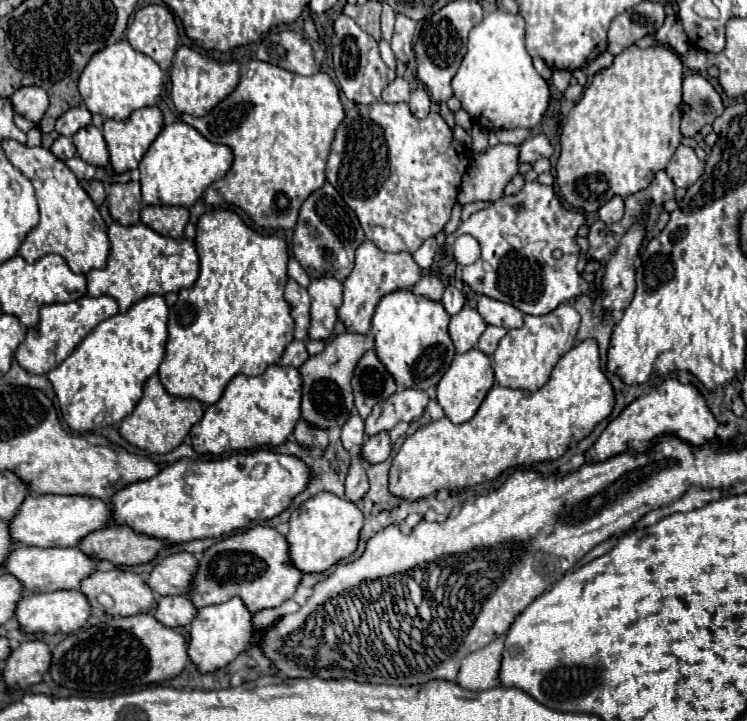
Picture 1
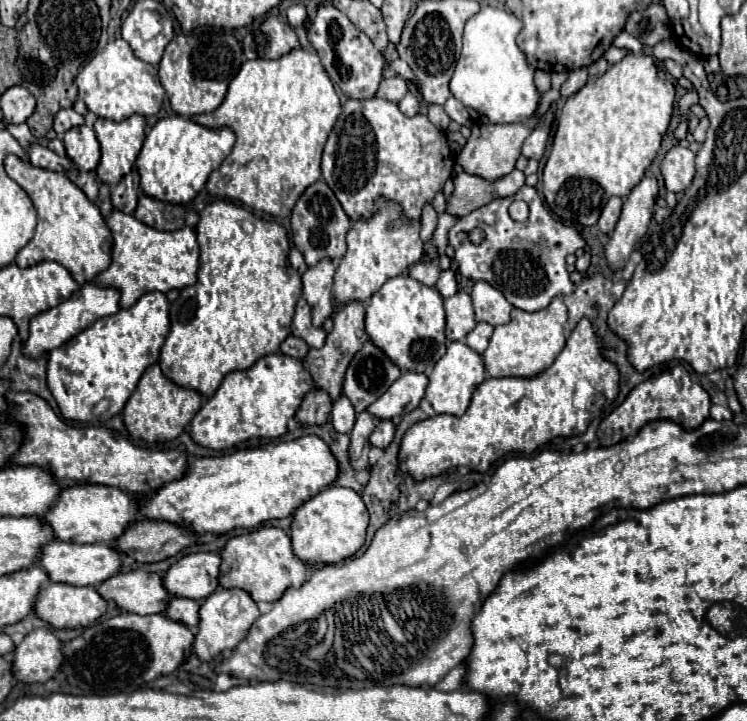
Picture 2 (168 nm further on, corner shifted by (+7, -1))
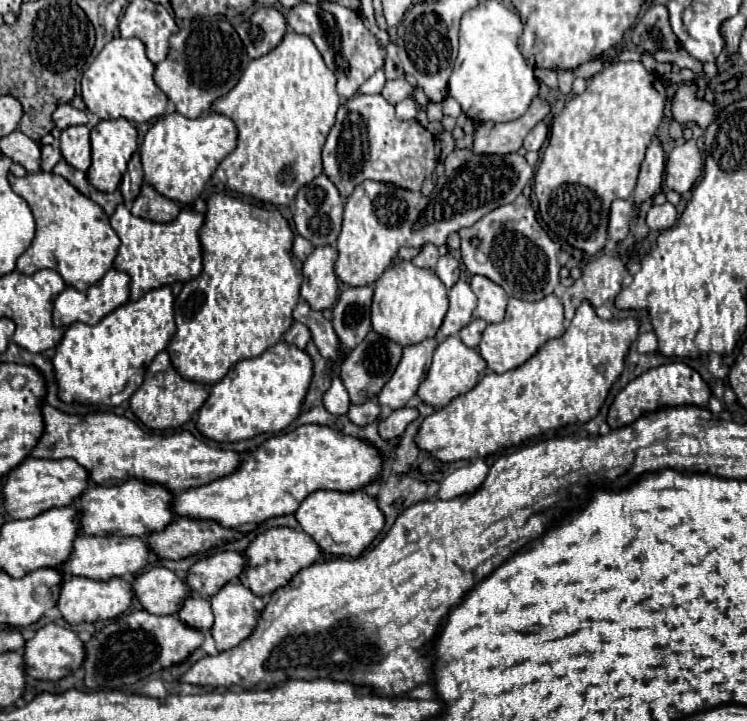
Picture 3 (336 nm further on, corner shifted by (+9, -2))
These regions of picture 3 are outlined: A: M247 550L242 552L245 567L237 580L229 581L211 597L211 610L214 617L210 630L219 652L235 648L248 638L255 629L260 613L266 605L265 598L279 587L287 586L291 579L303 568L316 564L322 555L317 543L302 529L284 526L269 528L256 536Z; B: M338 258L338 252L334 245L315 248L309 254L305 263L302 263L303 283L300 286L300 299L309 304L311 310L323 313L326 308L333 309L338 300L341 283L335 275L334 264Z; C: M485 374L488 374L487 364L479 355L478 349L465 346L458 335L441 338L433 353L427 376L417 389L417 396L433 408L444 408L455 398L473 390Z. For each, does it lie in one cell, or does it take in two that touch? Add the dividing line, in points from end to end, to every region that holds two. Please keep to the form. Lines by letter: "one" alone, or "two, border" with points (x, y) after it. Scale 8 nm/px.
A: two, border (237, 580), (256, 595), (264, 598)
B: one
C: one

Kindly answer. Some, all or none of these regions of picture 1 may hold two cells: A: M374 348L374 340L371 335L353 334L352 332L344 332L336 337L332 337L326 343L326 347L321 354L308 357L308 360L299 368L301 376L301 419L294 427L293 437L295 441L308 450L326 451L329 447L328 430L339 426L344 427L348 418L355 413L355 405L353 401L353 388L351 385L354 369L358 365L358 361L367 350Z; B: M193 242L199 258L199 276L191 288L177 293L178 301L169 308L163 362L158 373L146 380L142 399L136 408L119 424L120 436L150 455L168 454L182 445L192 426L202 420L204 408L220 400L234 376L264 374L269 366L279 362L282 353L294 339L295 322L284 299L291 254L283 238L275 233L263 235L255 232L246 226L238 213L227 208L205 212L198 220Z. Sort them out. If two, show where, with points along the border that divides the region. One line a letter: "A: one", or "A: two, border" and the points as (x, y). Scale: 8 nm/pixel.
A: two, border (301, 419), (310, 426), (327, 431)
B: two, border (157, 374), (159, 382), (171, 395), (197, 399), (204, 407)

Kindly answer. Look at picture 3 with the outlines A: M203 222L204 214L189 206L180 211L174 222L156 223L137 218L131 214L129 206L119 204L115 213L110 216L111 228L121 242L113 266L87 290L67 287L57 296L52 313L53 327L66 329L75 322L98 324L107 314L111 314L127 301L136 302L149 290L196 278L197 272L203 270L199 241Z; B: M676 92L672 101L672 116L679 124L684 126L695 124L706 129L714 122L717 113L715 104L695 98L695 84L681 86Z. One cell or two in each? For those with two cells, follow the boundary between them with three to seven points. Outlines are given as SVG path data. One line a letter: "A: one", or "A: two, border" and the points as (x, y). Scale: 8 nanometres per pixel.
A: two, border (111, 267), (123, 271), (128, 276), (128, 300)
B: one

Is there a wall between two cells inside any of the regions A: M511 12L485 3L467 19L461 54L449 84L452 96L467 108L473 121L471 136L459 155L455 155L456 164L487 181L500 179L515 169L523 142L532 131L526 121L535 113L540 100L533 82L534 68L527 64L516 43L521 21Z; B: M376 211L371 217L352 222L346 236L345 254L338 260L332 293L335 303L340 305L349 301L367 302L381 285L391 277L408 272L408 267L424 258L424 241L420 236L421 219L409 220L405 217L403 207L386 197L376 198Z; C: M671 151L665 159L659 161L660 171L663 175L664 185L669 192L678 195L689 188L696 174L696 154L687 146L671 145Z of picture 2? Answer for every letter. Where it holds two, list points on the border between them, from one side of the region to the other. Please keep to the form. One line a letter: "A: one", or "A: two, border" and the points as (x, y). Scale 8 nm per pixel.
A: two, border (473, 122), (499, 123), (525, 122)
B: one
C: one

